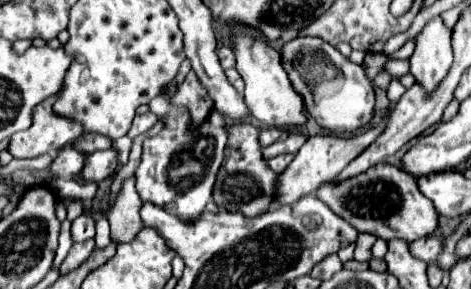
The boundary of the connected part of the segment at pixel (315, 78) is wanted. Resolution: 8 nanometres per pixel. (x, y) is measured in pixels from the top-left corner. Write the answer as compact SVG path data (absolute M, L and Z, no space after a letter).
M299 36L299 38L283 44L281 62L285 64L285 72L287 72L293 88L297 88L297 92L301 92L301 98L305 98L305 110L317 120L317 124L321 128L327 128L333 132L355 132L361 126L369 124L369 120L373 116L373 106L375 106L373 84L365 76L363 68L359 64L353 64L349 58L345 58L337 48L333 48L331 44L327 44L321 38Z

